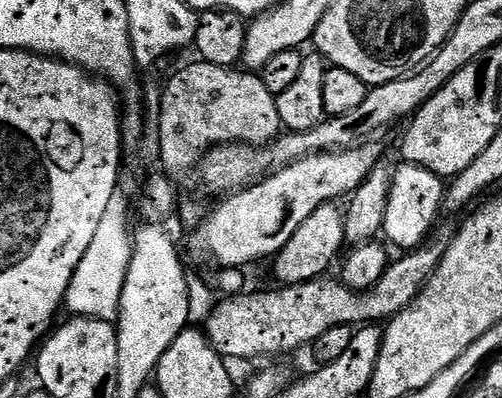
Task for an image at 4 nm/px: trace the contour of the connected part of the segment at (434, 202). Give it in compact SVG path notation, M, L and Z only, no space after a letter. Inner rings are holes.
M409 162L397 165L392 176L392 191L386 204L383 237L388 237L400 252L415 250L433 233L437 225L436 217L442 214L445 189L445 179L434 172Z

